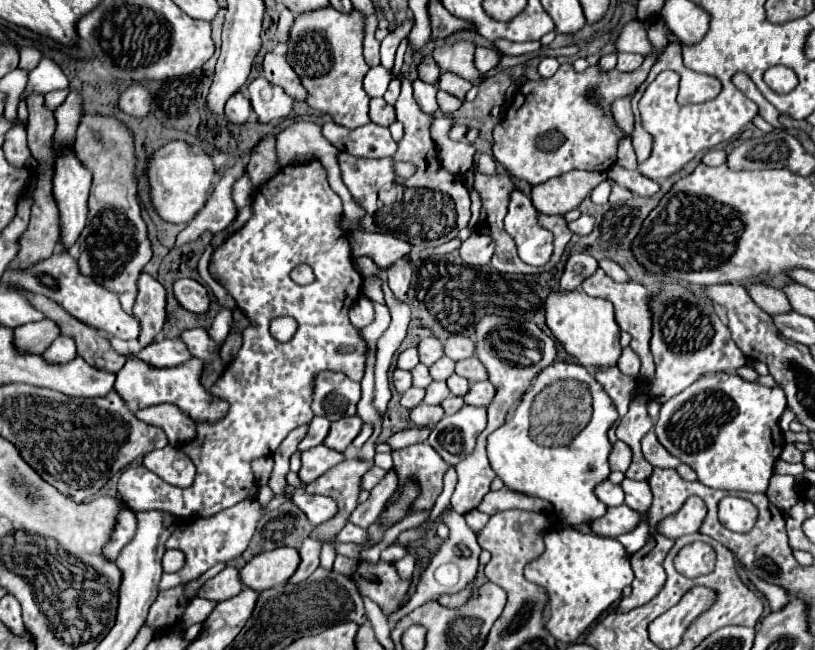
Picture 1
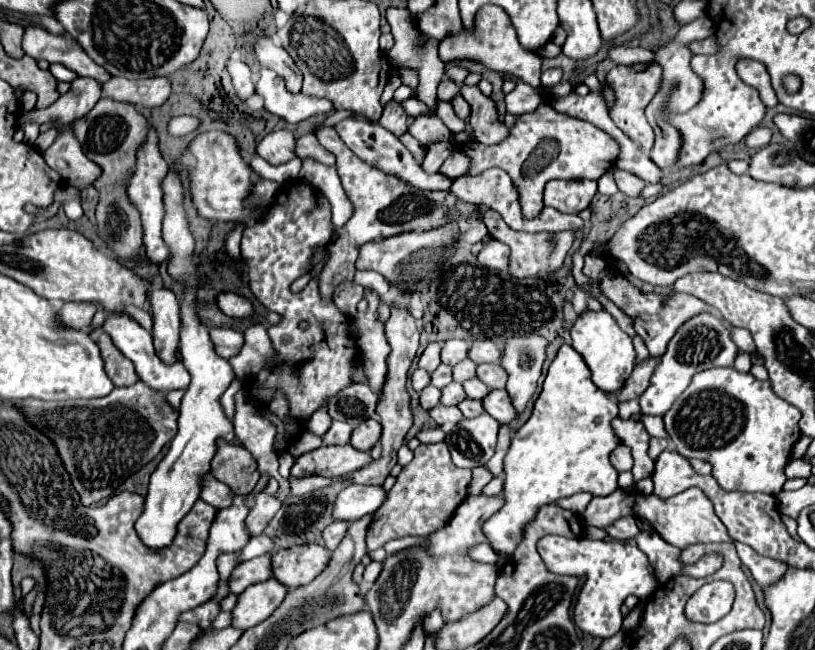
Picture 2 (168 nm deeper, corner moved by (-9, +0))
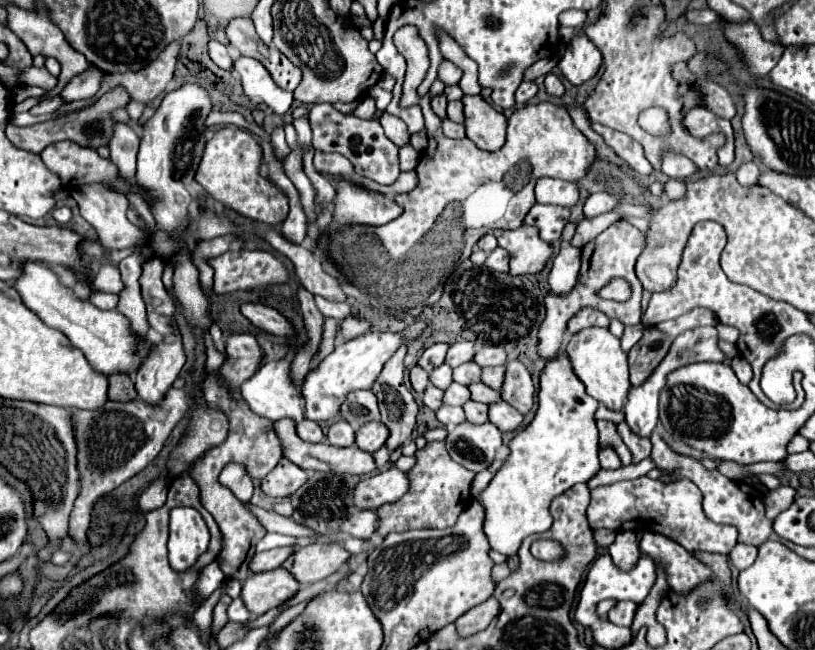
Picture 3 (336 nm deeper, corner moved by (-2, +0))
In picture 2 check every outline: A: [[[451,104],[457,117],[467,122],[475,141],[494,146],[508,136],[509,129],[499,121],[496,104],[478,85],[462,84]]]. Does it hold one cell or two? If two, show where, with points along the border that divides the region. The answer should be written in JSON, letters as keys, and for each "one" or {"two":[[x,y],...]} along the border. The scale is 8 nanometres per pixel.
{"A":{"two":[[458,94],[470,108],[470,114],[466,121]]}}

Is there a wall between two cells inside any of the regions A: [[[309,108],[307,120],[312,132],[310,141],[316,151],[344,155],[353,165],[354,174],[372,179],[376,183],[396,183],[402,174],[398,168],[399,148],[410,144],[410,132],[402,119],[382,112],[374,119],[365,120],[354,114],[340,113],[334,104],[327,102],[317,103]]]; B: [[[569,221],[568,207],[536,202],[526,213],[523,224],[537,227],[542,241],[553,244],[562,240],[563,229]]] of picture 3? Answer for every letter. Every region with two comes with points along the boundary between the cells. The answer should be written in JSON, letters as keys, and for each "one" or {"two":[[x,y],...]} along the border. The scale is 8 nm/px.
{"A":{"two":[[377,117],[384,134],[398,148]]},"B":"one"}

